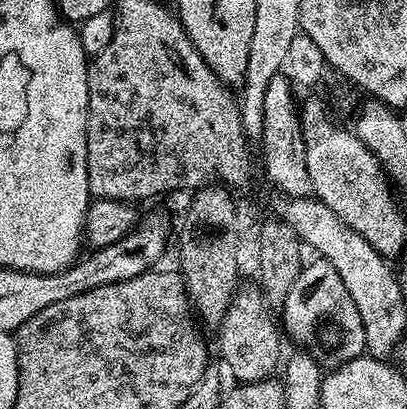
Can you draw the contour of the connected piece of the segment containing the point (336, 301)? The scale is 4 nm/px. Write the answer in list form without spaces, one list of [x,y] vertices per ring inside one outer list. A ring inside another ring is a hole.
[[[316,261],[310,266],[309,263],[302,265],[299,280],[295,280],[295,284],[291,286],[291,292],[288,293],[283,307],[283,330],[288,337],[290,334],[298,342],[297,346],[304,348],[321,368],[336,368],[366,353],[363,320],[339,272],[330,262]]]

